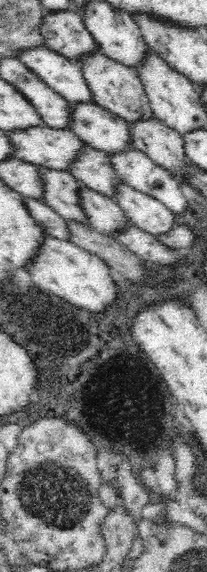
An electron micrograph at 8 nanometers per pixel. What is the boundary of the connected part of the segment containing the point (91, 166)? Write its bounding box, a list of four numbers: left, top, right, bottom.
[67,141,116,196]

